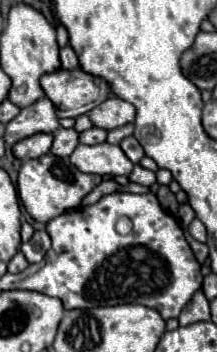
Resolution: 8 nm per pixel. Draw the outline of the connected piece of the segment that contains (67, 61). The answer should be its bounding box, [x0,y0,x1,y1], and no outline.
[61,46,79,70]

